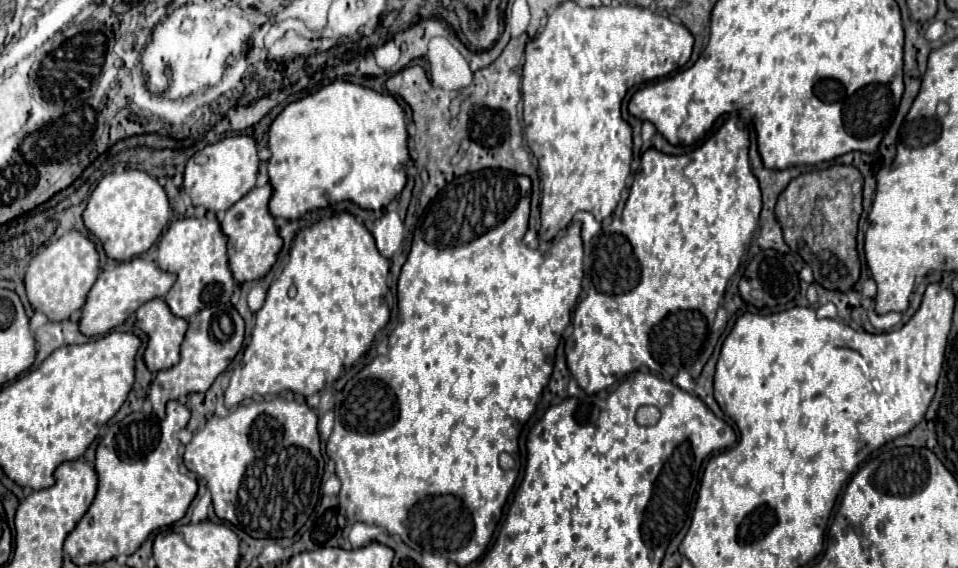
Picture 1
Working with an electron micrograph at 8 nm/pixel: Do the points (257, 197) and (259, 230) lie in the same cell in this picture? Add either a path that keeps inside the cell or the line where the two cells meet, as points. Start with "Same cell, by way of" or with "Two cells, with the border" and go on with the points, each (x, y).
Same cell, by way of (263, 210), (259, 219)

